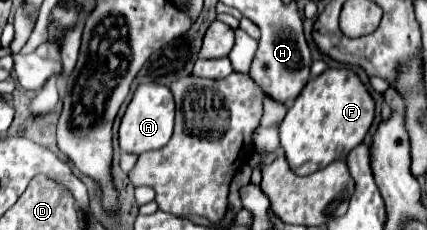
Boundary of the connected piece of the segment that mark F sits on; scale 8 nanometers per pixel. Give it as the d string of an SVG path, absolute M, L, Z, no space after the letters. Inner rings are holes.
M326 69L322 75L310 79L296 101L290 105L286 119L282 119L280 145L286 153L288 165L296 175L310 175L318 169L324 169L332 161L346 159L346 155L358 147L368 135L368 129L374 123L376 107L366 85L360 77L346 69Z

